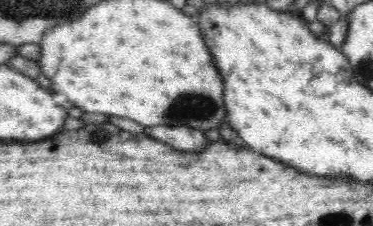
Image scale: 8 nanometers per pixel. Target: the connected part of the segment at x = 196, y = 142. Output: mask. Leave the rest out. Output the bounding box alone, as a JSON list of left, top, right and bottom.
[145,126,209,150]

